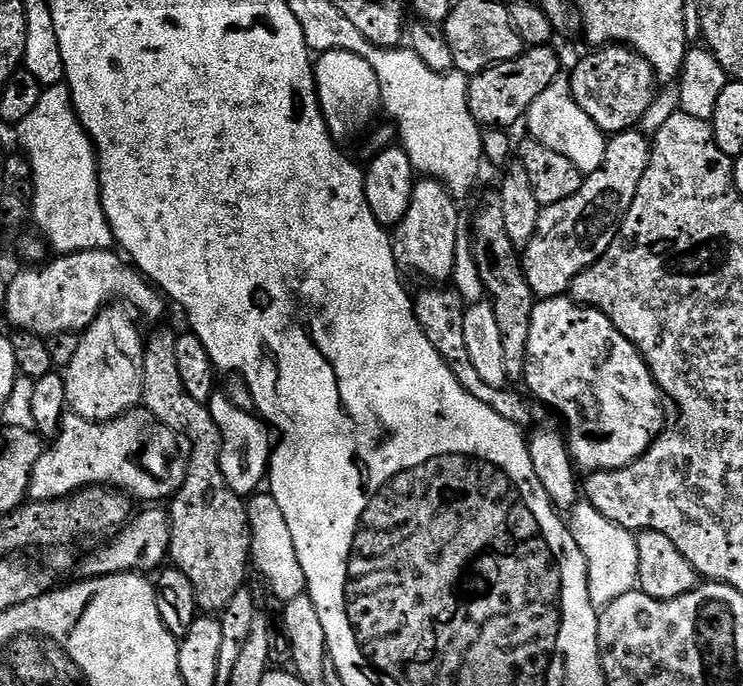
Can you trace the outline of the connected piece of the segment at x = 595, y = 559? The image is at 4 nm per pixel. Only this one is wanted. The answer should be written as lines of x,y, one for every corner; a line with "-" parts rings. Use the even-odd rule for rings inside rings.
581,502
572,508
570,527
574,542
578,542
588,563
588,582
592,585
592,604
595,608
609,608
615,600
637,587
638,546
633,533
610,522
610,518
602,518
602,514
598,514
598,510
594,510
594,506
587,502

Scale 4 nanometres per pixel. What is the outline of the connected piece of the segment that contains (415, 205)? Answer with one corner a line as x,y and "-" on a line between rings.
420,178
413,183
410,210
406,210
406,218
396,225
392,236
394,258
401,270
421,276
424,282
451,281
454,254
462,234
460,212
456,208
457,200
437,180

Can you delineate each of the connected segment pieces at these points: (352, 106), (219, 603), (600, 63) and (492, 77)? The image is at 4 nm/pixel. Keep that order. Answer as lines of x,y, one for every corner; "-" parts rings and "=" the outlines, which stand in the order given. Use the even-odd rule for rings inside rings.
335,48
315,57
314,71
320,109
333,136
352,136
355,132
362,131
375,118
376,108
378,112
381,107
380,87
378,74
374,74
374,66
370,66
366,58
345,48
=
156,332
148,336
144,349
144,397
143,407
147,408
154,418
158,418
178,436
184,436
192,443
192,457
188,463
188,476
170,501
170,523
172,525
172,547
170,560
175,567
190,578
190,586
194,586
194,594
199,611
204,614
220,614
227,608
230,598
245,587
244,579
250,571
252,555
251,524
248,521
248,505
241,496
227,484
226,475
222,472
220,455
224,440
214,418
209,412
208,404
199,404
190,398
186,386
182,384
181,372
178,371
178,361
174,355
177,333
=
600,46
592,50
577,62
570,83
578,106
582,106
606,134
635,129
642,114
658,99
656,71
642,54
627,46
=
552,46
528,48
521,52
518,58
504,60
501,64
494,64
491,68
475,73
468,82
468,105
474,114
476,123
485,129
503,128
505,130
511,129
511,124
516,124
519,120
521,123
527,117
534,98
538,98
538,94
542,94
546,86
561,79
560,56
554,49
555,47

